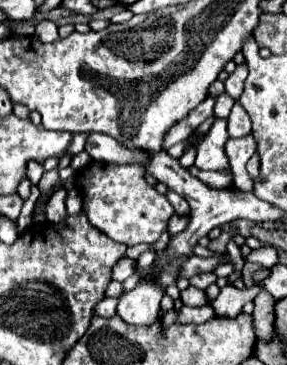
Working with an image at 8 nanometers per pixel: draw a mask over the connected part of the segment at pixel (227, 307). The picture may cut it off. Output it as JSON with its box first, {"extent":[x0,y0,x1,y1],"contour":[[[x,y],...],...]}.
{"extent":[211,285,259,317],"contour":[[[225,285],[225,287],[219,291],[217,299],[211,303],[211,307],[213,307],[215,315],[235,317],[235,315],[241,313],[241,309],[243,309],[243,305],[245,305],[247,301],[255,299],[257,291],[259,291],[257,285],[255,285],[255,287],[247,287],[247,289],[243,289],[243,291],[231,291],[231,285]]]}

